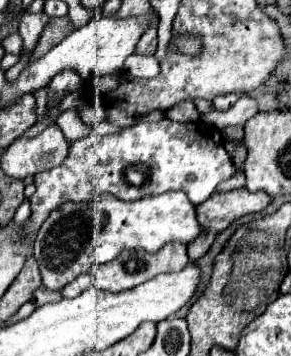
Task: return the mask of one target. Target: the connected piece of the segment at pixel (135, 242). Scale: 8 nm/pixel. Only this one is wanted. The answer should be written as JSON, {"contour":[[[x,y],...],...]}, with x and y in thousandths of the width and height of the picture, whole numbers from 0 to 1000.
{"contour":[[[595,537],[595,542],[560,542],[540,553],[491,553],[471,565],[409,565],[381,548],[354,548],[326,570],[223,570],[196,581],[162,621],[141,632],[127,654],[127,677],[113,683],[113,722],[134,739],[134,761],[148,778],[148,806],[175,817],[210,817],[230,795],[265,784],[278,767],[299,767],[320,744],[388,733],[423,699],[498,699],[512,711],[546,705],[567,683],[615,677],[615,683],[649,683],[691,654],[691,632],[677,626],[663,576],[636,553],[636,542]]]}

